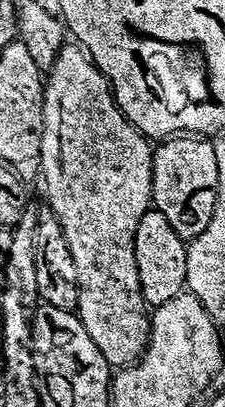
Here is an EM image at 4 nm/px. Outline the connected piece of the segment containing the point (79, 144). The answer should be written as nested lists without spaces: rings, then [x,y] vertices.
[[[73,41],[66,42],[61,50],[58,51],[52,63],[48,64],[47,74],[43,79],[41,121],[41,165],[39,175],[45,178],[45,199],[49,202],[46,203],[48,210],[53,212],[61,226],[63,237],[67,241],[67,249],[71,249],[71,261],[75,261],[75,273],[73,274],[73,278],[77,281],[77,309],[75,313],[81,318],[83,329],[87,329],[87,334],[91,337],[91,341],[95,341],[99,353],[103,353],[105,360],[114,368],[119,369],[124,365],[132,364],[144,351],[145,344],[149,340],[150,316],[147,314],[145,298],[141,295],[133,242],[135,241],[135,229],[139,225],[143,213],[147,213],[151,209],[153,202],[153,147],[150,140],[142,135],[125,118],[125,114],[118,109],[117,103],[113,99],[109,80],[105,78],[103,72],[96,67],[88,54]]]

